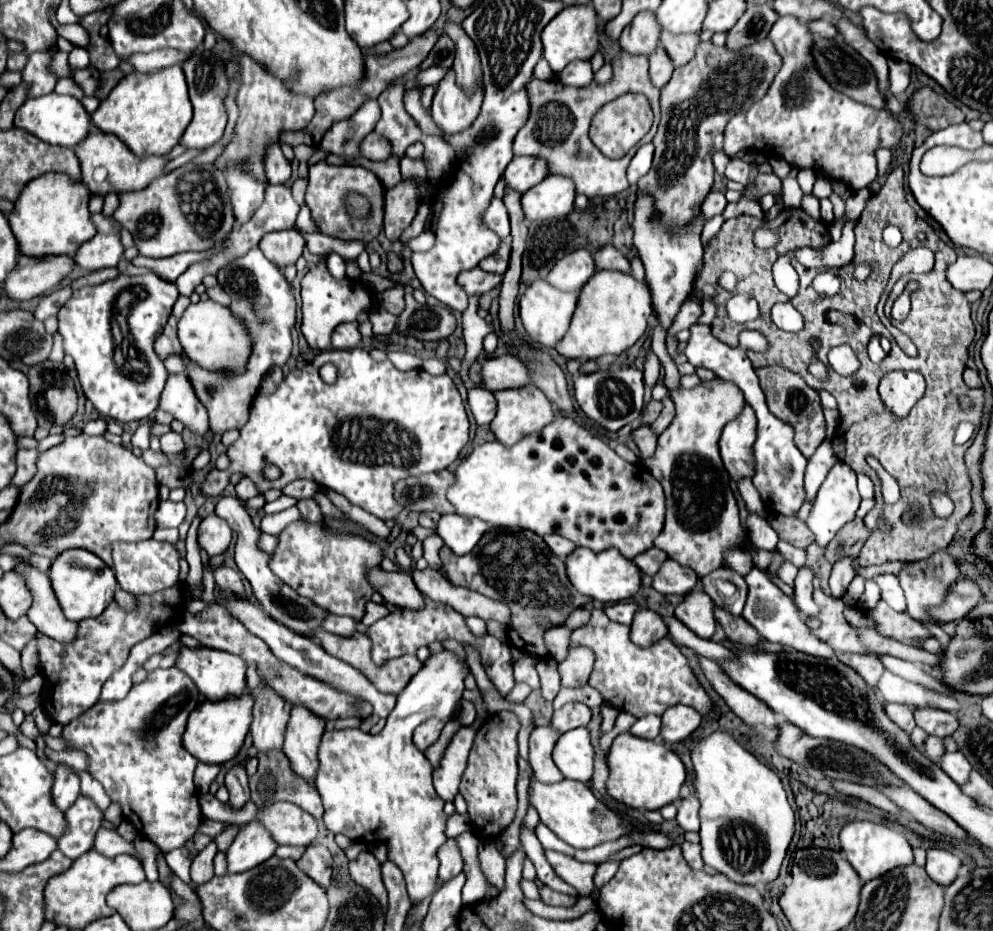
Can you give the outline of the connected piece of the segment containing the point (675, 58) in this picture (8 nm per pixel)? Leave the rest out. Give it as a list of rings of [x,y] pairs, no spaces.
[[[662,33],[662,47],[666,49],[674,69],[682,67],[684,63],[688,63],[698,47],[698,33],[690,33],[690,35],[668,35]]]

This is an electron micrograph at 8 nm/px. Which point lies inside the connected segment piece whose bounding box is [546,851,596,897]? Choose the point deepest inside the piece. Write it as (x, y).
(579, 875)

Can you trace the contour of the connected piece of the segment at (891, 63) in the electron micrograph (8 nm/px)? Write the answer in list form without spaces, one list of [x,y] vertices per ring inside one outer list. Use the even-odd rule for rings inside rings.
[[[892,57],[887,58],[889,68],[890,91],[892,95],[900,95],[906,91],[910,83],[910,65]]]

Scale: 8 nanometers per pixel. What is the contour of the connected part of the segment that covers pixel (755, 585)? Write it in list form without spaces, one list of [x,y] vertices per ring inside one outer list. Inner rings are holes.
[[[752,569],[748,573],[748,601],[744,605],[744,611],[742,611],[742,617],[768,641],[776,641],[780,645],[788,645],[788,647],[794,647],[802,653],[810,653],[810,655],[816,655],[823,659],[830,658],[836,655],[835,651],[824,641],[820,641],[814,636],[808,628],[808,625],[804,623],[804,617],[800,615],[800,611],[796,609],[794,601],[782,593],[760,569]]]

